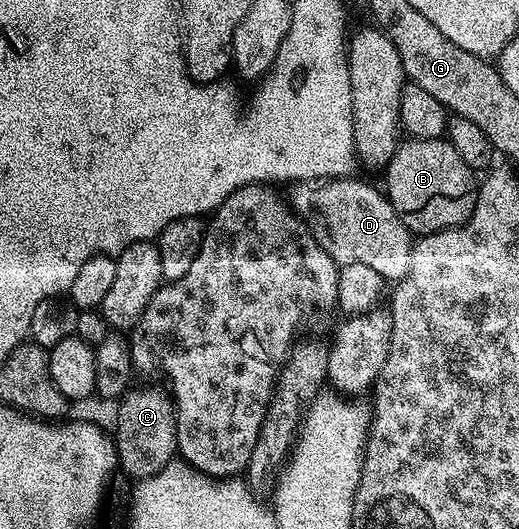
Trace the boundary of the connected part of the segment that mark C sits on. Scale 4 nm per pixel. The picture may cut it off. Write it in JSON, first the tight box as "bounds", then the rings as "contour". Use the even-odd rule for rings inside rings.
{"bounds":[116,389,177,479],"contour":[[[136,389],[124,394],[119,398],[120,410],[116,413],[116,455],[118,465],[136,479],[151,479],[161,473],[168,464],[177,456],[176,448],[176,406],[173,398],[167,392],[160,389]]]}

